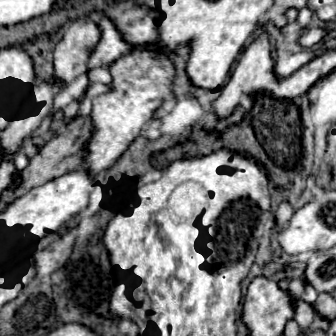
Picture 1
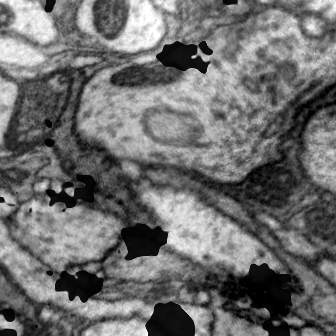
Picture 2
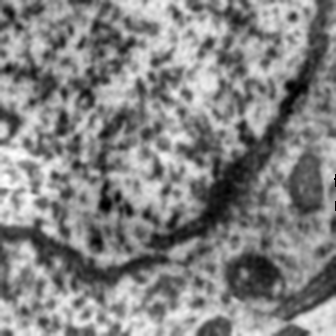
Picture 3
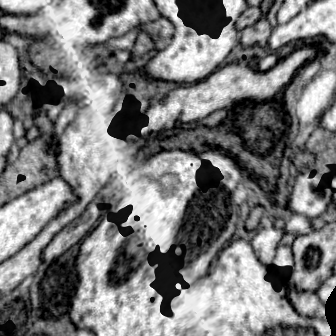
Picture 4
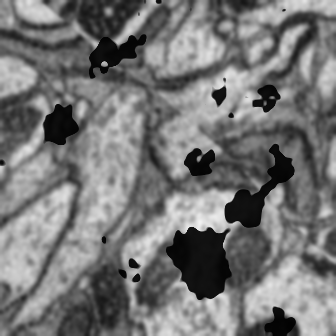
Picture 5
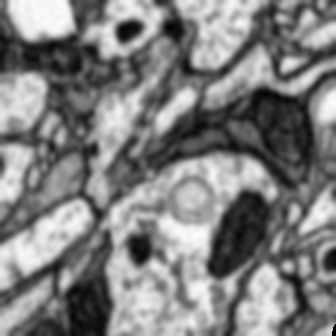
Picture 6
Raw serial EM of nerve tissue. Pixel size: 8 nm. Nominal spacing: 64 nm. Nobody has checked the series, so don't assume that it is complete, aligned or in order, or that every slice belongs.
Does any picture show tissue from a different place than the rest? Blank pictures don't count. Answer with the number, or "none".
3

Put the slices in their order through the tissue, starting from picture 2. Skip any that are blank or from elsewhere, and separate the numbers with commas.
2, 1, 6, 4, 5

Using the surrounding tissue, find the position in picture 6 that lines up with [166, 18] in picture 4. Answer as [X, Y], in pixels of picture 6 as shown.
[187, 17]

